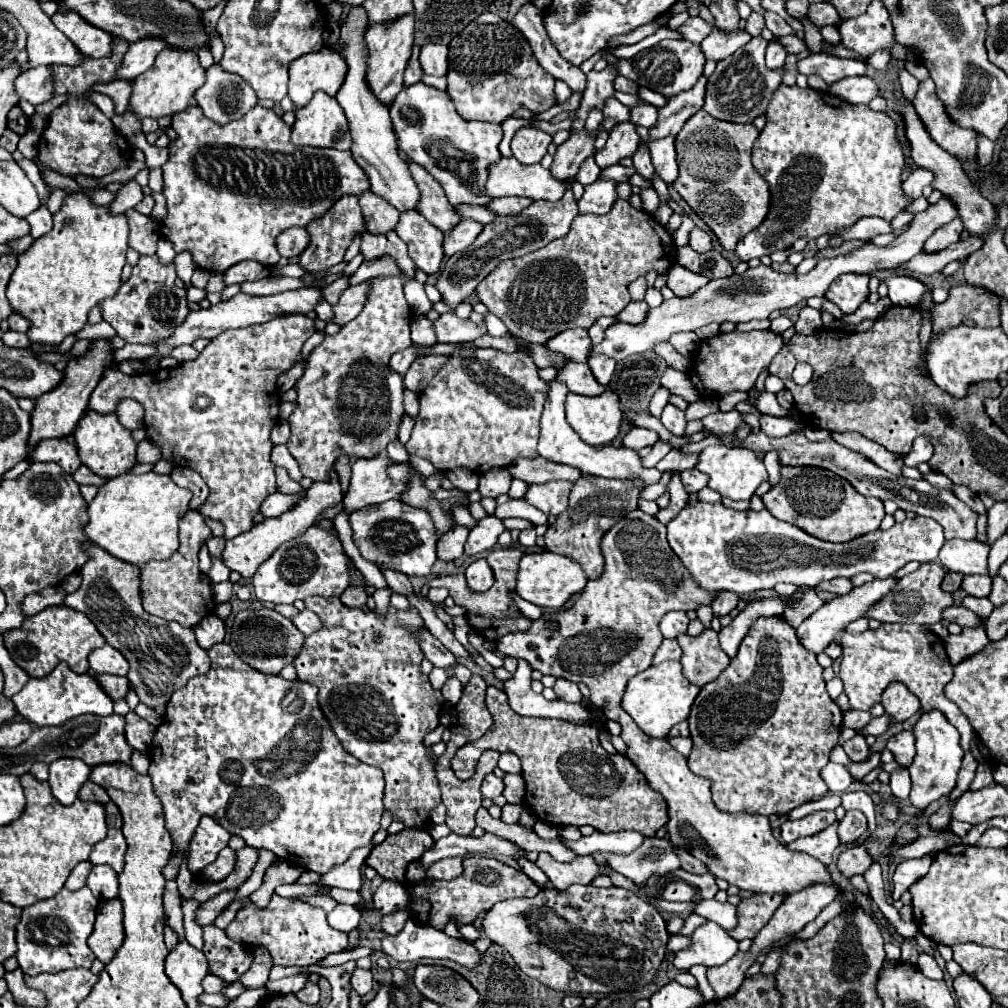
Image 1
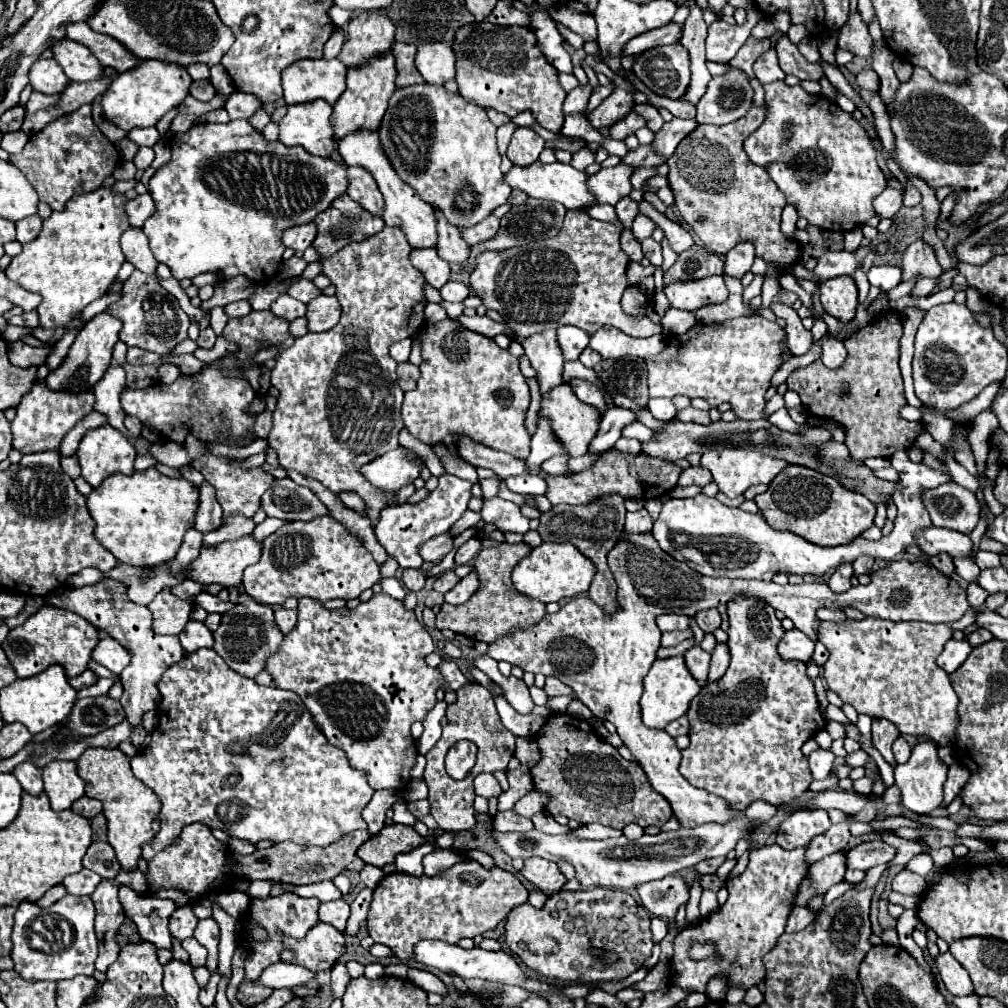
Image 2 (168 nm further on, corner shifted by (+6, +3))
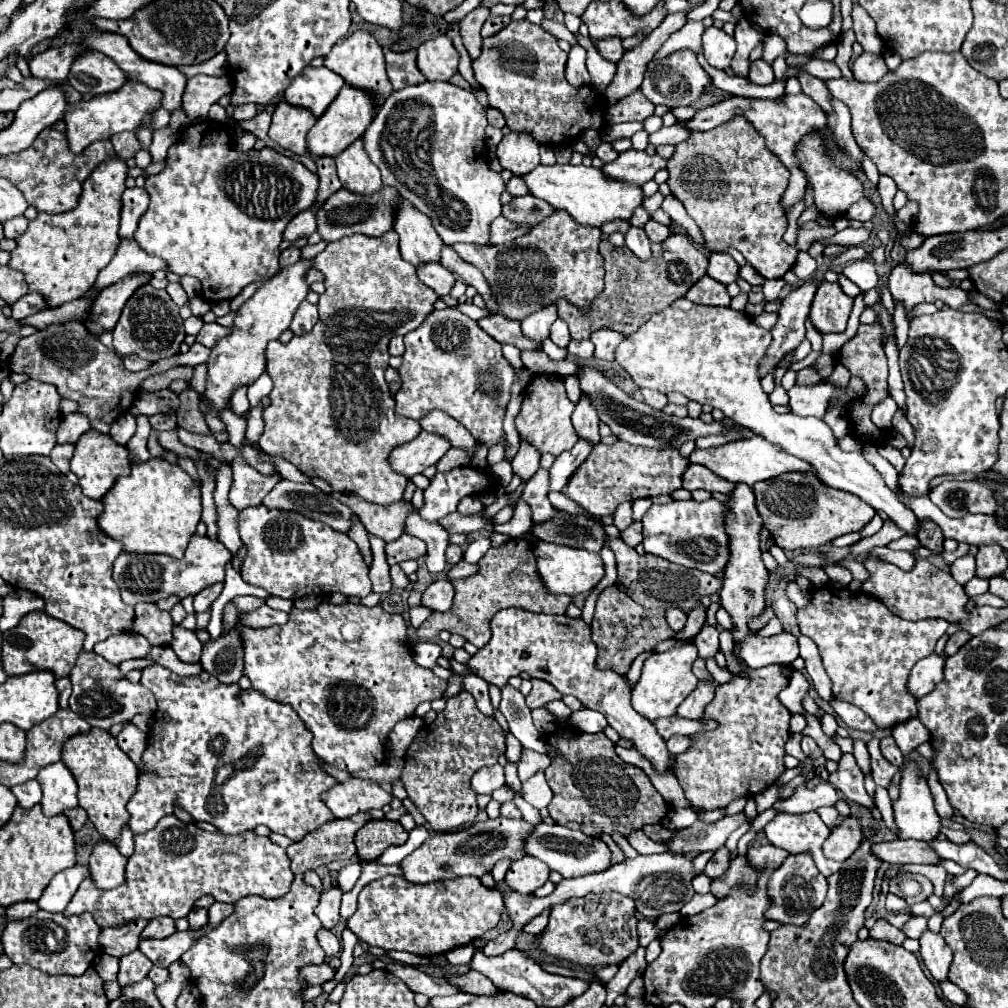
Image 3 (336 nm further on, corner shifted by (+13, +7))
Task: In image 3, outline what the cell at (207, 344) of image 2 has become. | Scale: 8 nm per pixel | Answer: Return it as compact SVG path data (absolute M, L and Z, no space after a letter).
M70 321L62 325L50 325L42 331L36 331L30 337L20 339L16 351L10 357L8 369L12 373L26 373L30 379L44 381L56 385L58 393L66 399L72 399L78 403L78 413L86 415L90 419L90 425L94 431L108 433L114 419L128 411L132 405L132 393L136 393L138 385L144 381L144 377L164 373L175 366L196 366L206 363L211 349L195 342L187 353L169 358L163 358L154 363L150 369L130 373L124 369L120 359L112 349L100 343L96 335L92 335L84 323Z

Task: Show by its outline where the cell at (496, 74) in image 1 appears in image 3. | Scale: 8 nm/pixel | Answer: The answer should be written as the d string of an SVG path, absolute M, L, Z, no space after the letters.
M522 19L516 23L508 23L500 33L484 39L482 55L472 63L472 69L478 85L488 93L490 107L496 107L504 113L510 131L528 133L534 137L536 143L556 147L562 143L570 143L572 139L582 135L582 131L594 129L602 133L608 127L608 109L604 95L594 91L592 87L572 87L564 77L566 57L568 53L558 47L556 37L546 33L540 25Z

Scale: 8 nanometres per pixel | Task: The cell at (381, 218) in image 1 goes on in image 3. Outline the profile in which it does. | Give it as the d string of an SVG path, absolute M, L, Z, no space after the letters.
M362 137L336 155L334 161L344 189L358 191L358 195L372 195L382 187L380 169L370 161Z

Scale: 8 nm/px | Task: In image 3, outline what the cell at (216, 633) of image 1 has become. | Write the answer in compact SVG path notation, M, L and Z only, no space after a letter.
M176 625L174 627L174 639L172 639L170 647L174 649L176 657L184 663L198 663L200 661L202 643L198 641L194 631L188 631L188 629L182 629L180 625Z

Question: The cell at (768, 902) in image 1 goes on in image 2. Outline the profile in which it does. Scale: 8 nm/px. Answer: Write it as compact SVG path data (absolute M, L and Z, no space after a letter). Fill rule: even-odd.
M777 843L765 845L755 855L751 855L745 873L727 881L729 899L719 907L719 913L705 917L697 927L683 929L675 939L675 955L671 957L671 985L679 985L683 989L693 989L705 993L705 985L709 977L717 973L727 973L729 983L741 983L745 989L757 985L763 979L763 955L775 947L777 937L785 931L787 917L793 909L793 895L809 869L805 861L807 847L797 847L787 851ZM711 939L717 943L717 955L703 961L691 961L687 957L689 943Z

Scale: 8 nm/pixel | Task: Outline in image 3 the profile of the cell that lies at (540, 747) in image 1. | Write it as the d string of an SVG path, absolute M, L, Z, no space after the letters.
M560 727L548 741L562 753L562 757L552 759L552 765L546 769L546 781L554 791L548 805L554 823L578 829L594 839L600 839L604 833L628 837L634 829L660 823L670 813L668 803L654 789L648 775L642 769L624 763L614 753L614 743L604 733L574 735L574 731Z

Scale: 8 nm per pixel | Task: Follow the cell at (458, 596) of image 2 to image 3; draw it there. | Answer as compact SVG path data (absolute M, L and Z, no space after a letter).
M438 579L428 585L428 589L422 593L422 607L428 607L430 611L450 611L454 599L452 583L448 579Z

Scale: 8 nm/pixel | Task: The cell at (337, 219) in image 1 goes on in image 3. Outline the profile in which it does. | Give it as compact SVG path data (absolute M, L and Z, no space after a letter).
M382 187L380 191L376 191L374 195L368 195L368 197L340 189L316 211L318 233L328 243L348 237L348 235L354 235L354 233L362 233L368 237L380 237L392 229L394 219L396 219L396 203L398 201L400 201L400 195L392 187Z

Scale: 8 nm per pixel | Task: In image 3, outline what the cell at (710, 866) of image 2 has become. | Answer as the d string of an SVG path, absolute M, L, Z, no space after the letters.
M722 845L714 855L712 855L712 859L708 861L708 865L706 865L706 869L704 869L704 875L708 875L710 879L718 879L726 869L728 869L728 865L730 865L730 851L728 851L728 847L726 845Z

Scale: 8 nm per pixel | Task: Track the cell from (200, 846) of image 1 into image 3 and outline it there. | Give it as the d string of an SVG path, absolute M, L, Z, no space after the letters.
M166 815L154 829L136 835L134 841L136 847L126 865L124 885L104 891L86 877L68 903L66 915L88 911L100 929L120 927L138 917L154 919L168 915L180 919L190 913L196 899L202 895L212 895L222 903L236 903L248 895L278 899L290 891L294 881L286 851L254 831L238 835L210 833L192 823L184 823L174 815Z

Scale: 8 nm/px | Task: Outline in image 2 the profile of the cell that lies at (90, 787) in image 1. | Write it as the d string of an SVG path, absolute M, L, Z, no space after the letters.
M83 795L81 799L77 799L77 801L73 803L71 809L73 809L75 813L83 813L83 815L87 815L89 819L93 819L97 813L103 811L103 803L101 803L99 799L91 799L91 797Z

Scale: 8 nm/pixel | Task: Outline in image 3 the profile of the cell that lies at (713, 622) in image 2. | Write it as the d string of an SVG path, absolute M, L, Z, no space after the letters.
M704 625L702 631L700 631L700 633L696 635L696 639L694 639L694 645L698 647L698 655L700 655L700 659L714 657L714 655L720 651L720 645L718 645L718 631L716 631L716 627Z

